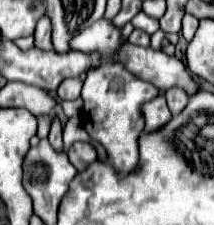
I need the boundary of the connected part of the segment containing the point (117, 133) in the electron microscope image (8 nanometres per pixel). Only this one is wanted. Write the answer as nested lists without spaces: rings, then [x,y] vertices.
[[[105,62],[99,68],[87,72],[81,92],[81,98],[85,102],[83,106],[85,130],[95,142],[99,142],[107,150],[107,156],[111,158],[113,166],[125,174],[133,170],[133,166],[137,166],[137,138],[145,126],[141,106],[155,98],[157,94],[159,90],[153,84],[135,78],[121,64]]]

